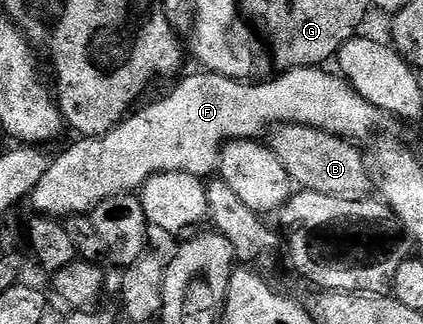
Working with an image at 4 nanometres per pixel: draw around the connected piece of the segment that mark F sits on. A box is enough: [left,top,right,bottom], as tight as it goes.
[31,67,383,217]

